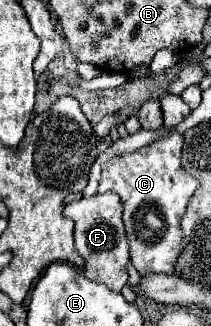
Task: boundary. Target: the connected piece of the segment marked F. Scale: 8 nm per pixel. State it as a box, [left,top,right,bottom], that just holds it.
[63,192,129,292]

